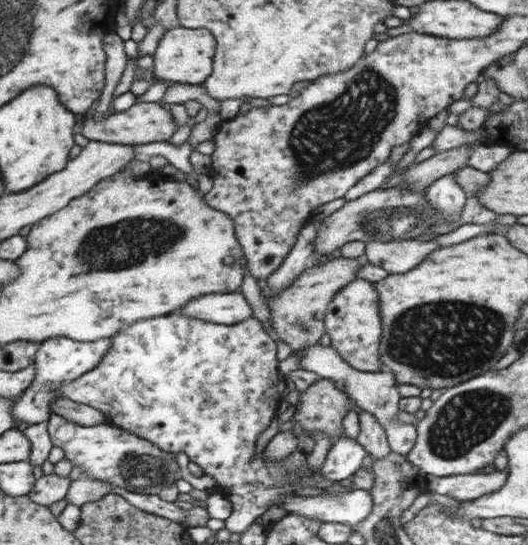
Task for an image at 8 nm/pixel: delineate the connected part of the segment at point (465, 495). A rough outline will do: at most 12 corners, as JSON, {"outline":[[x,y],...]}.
{"outline":[[504,469],[445,477],[426,475],[427,489],[459,502],[497,491]]}

